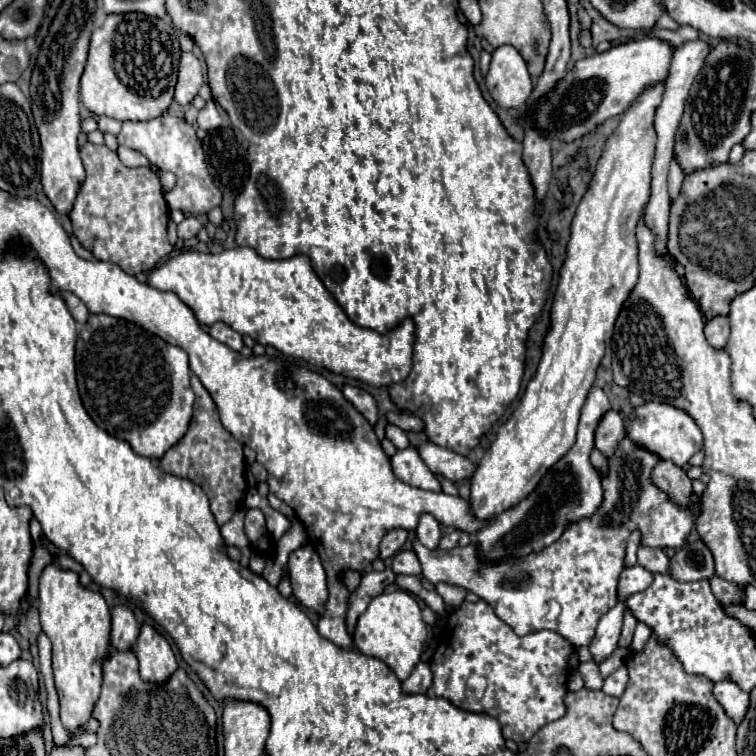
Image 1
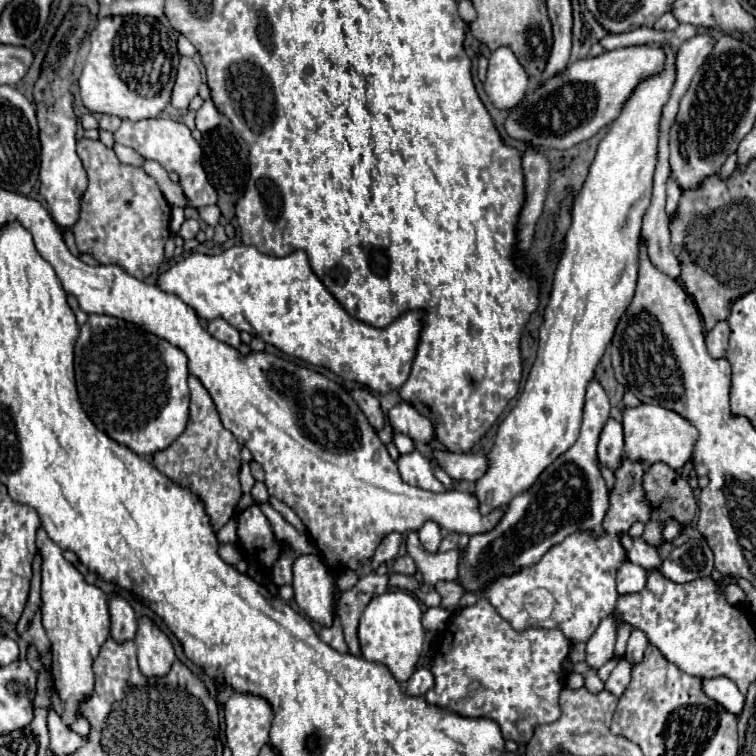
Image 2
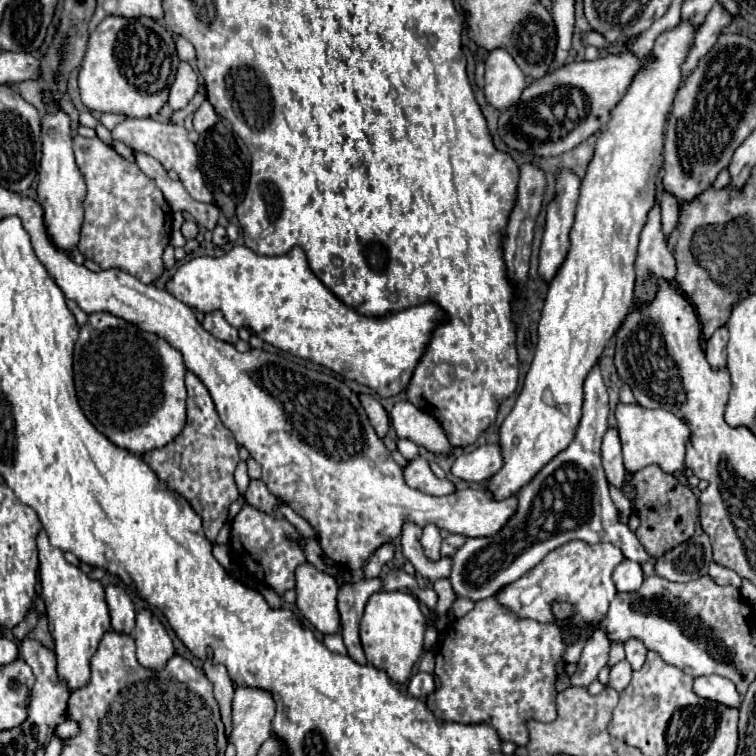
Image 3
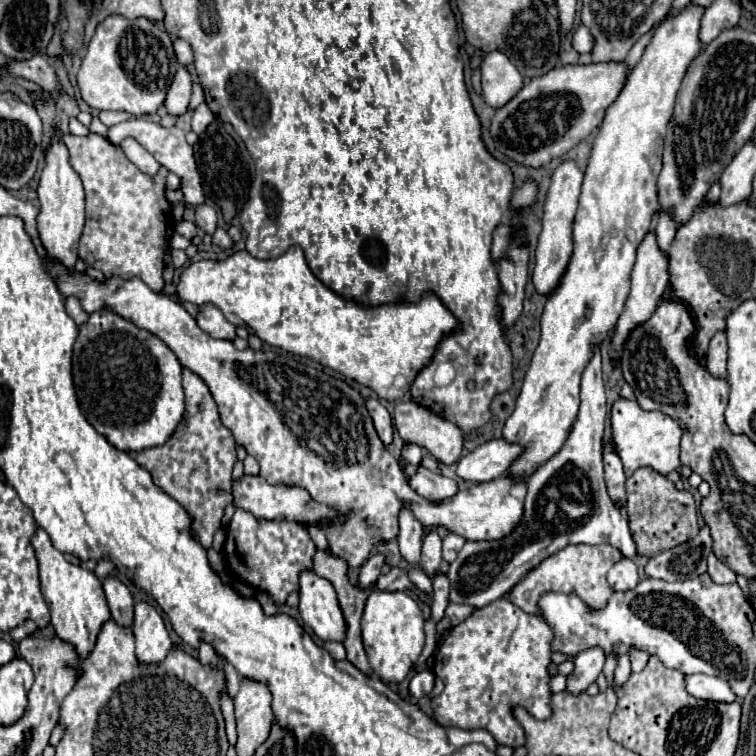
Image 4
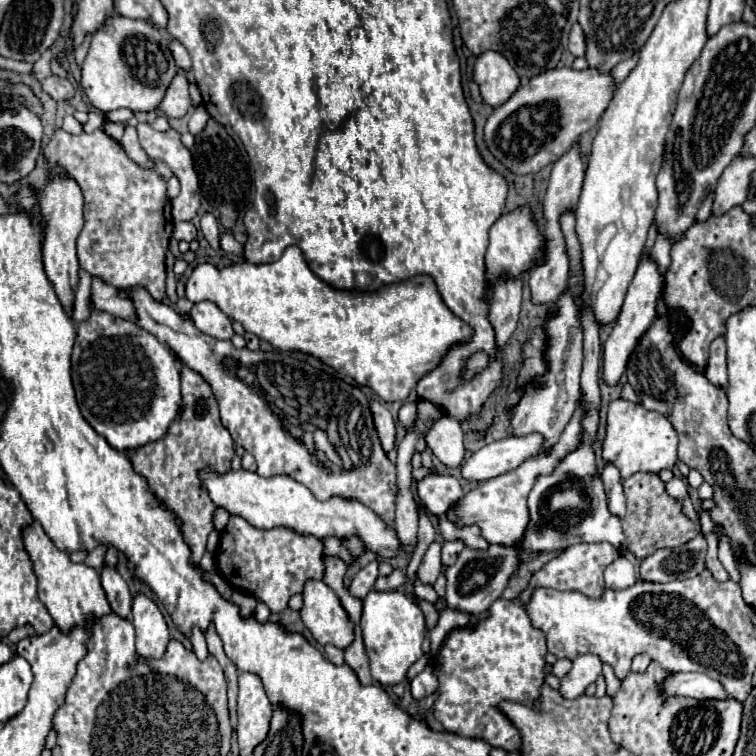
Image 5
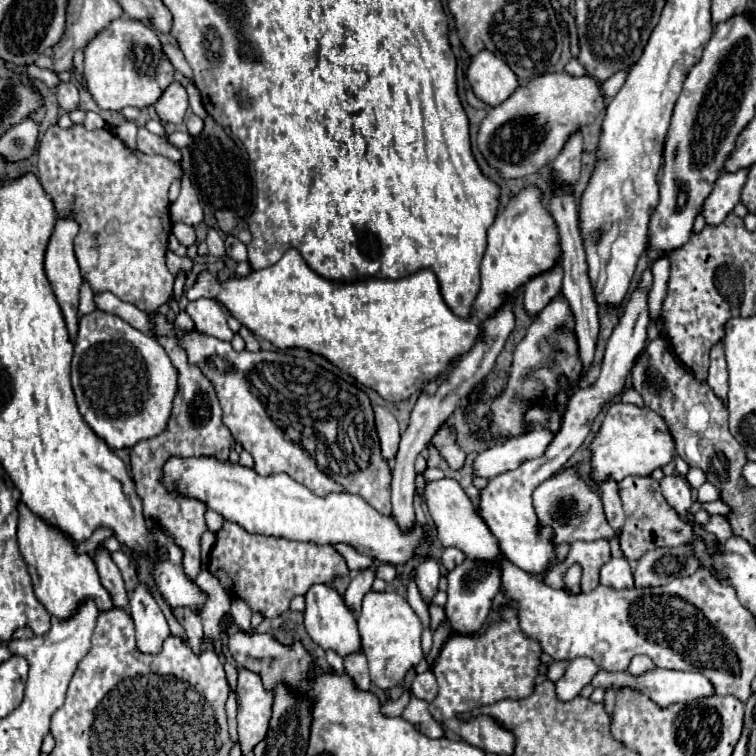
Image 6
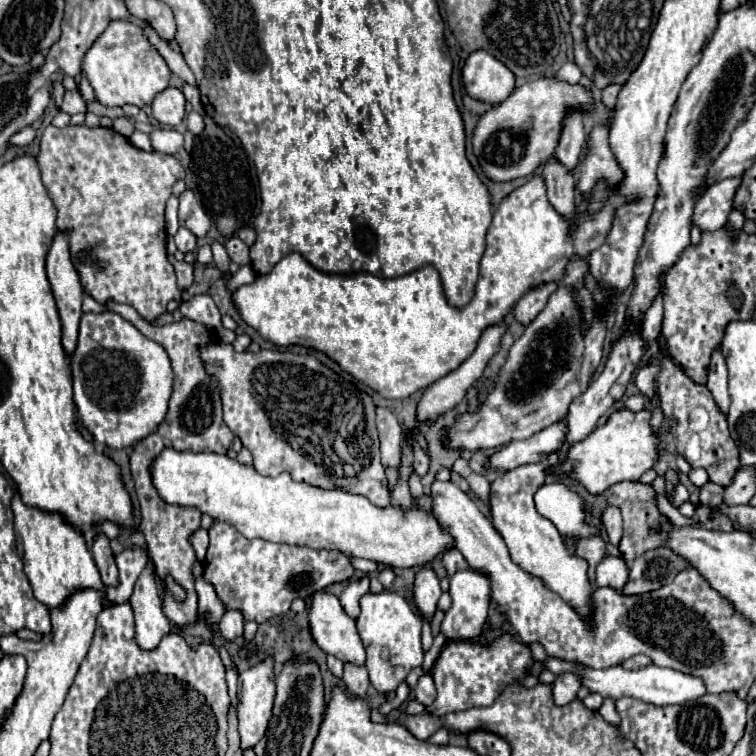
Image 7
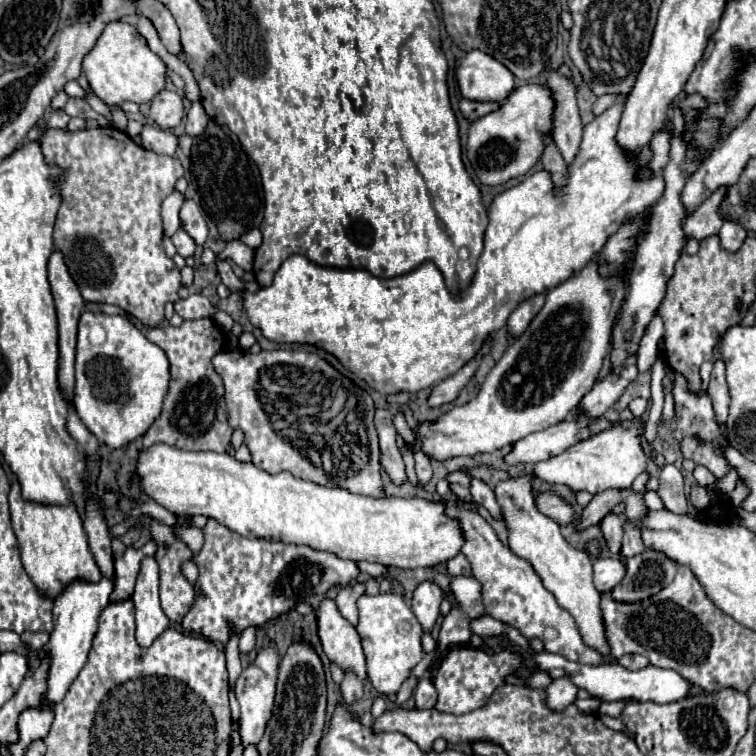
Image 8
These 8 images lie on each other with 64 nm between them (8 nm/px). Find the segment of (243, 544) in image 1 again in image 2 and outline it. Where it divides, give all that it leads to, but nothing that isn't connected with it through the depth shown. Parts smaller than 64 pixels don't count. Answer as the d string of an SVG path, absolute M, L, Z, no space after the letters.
M232 518L228 524L224 524L224 528L218 530L216 538L222 544L236 544L238 542L238 536L236 536L236 518Z

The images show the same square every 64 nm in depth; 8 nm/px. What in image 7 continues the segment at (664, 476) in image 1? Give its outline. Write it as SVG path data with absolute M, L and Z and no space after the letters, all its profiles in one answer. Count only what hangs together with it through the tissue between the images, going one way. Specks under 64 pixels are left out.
M620 482L620 484L614 484L612 488L608 488L606 492L596 496L596 500L594 500L592 508L590 508L590 514L594 518L600 518L606 506L618 506L620 512L622 512L624 536L622 536L622 542L620 542L620 554L622 554L622 558L628 564L634 558L642 556L644 552L648 552L652 548L658 548L658 546L664 546L666 534L658 532L658 528L666 522L666 516L662 516L658 512L658 508L654 506L654 488L652 486L640 484L640 482Z

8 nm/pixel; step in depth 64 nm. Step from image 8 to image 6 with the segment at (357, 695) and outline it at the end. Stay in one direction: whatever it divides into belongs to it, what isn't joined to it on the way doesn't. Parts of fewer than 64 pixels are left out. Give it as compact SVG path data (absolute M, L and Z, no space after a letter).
M362 652L350 654L350 656L344 658L344 674L352 678L352 682L358 690L368 690L370 688L368 664L366 664L366 656Z

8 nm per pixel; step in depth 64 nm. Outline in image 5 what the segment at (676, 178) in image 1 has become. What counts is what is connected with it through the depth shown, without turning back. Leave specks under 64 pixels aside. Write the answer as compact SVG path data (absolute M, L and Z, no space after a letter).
M660 234L652 248L652 260L656 260L656 264L660 264L660 272L664 272L664 274L670 264L670 246L672 246L670 240L664 234Z

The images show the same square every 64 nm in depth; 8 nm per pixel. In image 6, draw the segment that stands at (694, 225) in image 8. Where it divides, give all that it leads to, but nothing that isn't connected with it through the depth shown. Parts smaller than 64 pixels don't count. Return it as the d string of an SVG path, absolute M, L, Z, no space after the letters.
M748 168L738 170L734 174L722 174L716 180L716 186L702 204L702 216L708 226L722 224L724 218L732 212L732 208L740 202L740 192L746 184L746 172Z

